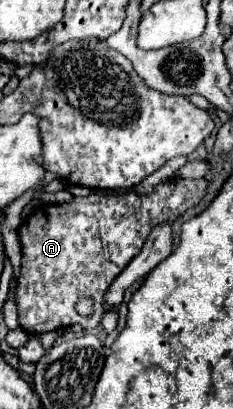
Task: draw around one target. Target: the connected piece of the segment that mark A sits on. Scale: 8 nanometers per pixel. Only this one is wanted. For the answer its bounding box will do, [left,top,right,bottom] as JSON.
[16,177,208,335]

